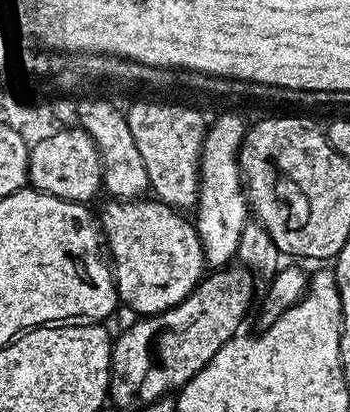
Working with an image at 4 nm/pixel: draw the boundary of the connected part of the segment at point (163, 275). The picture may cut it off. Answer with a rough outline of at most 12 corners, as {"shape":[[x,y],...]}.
{"shape":[[107,200],[97,221],[120,303],[171,310],[205,274],[176,207]]}

